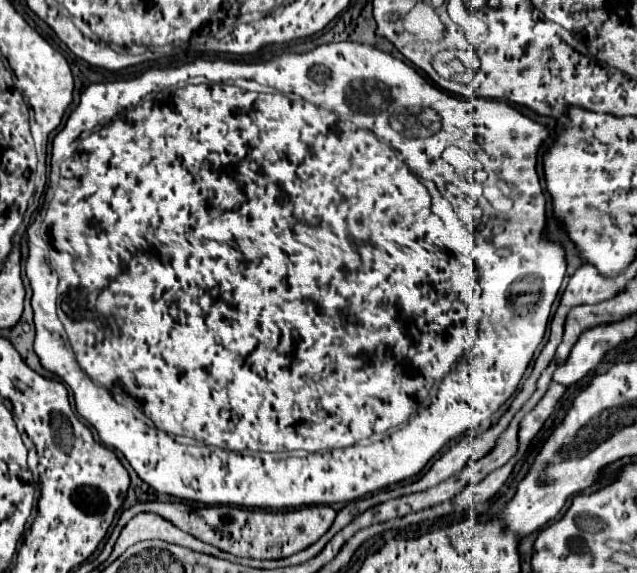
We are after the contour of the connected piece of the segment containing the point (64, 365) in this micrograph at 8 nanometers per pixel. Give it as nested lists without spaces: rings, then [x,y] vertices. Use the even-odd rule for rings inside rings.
[[[330,42],[306,54],[282,54],[270,62],[245,63],[222,58],[198,59],[179,68],[150,69],[141,76],[134,77],[134,80],[90,84],[80,96],[80,104],[70,114],[66,126],[56,134],[52,142],[52,162],[50,162],[52,168],[50,168],[50,182],[48,182],[46,194],[52,194],[54,186],[58,184],[58,174],[60,174],[60,184],[48,206],[44,224],[50,228],[50,234],[48,234],[52,244],[50,264],[56,272],[50,269],[48,262],[46,245],[49,241],[44,235],[42,222],[35,220],[26,232],[28,244],[30,244],[26,276],[32,286],[34,352],[38,354],[44,370],[52,372],[74,392],[78,414],[96,428],[100,442],[120,450],[124,458],[130,462],[130,466],[136,470],[136,474],[156,492],[170,494],[182,500],[210,504],[210,506],[228,504],[228,506],[242,506],[242,508],[286,510],[286,508],[300,508],[300,506],[312,506],[312,504],[352,502],[366,494],[372,494],[390,486],[392,480],[396,480],[396,484],[402,480],[408,480],[416,476],[428,464],[428,460],[436,454],[436,450],[430,450],[430,448],[442,450],[452,438],[460,438],[468,432],[482,434],[492,426],[492,416],[516,392],[544,336],[552,304],[556,300],[562,278],[566,274],[564,250],[558,244],[540,240],[540,232],[546,222],[546,216],[544,216],[546,198],[542,194],[540,180],[534,168],[536,168],[536,152],[542,140],[546,138],[546,134],[548,132],[542,124],[538,130],[536,122],[532,126],[524,114],[520,114],[518,110],[510,108],[504,102],[450,96],[442,92],[438,86],[434,86],[432,82],[426,82],[426,78],[416,68],[408,66],[406,62],[382,50],[376,50],[374,46],[358,44],[358,42]],[[398,104],[400,106],[424,104],[434,108],[442,116],[442,128],[430,138],[404,138],[402,134],[390,128],[388,112],[382,112],[382,106],[394,108]],[[90,128],[94,128],[92,134],[82,138],[78,152],[73,154],[73,149],[70,149],[71,144],[80,138],[84,130],[90,130]],[[396,152],[402,154],[408,166],[398,159]],[[168,160],[172,160],[172,176],[166,176]],[[450,165],[453,166],[457,177],[465,180],[466,202],[469,205],[471,203],[468,201],[469,187],[471,187],[471,194],[473,192],[480,196],[481,190],[487,187],[485,185],[487,178],[493,178],[493,185],[496,185],[499,190],[501,188],[503,190],[504,186],[505,194],[508,193],[514,200],[514,208],[510,210],[510,224],[500,224],[500,227],[493,229],[484,224],[484,231],[479,231],[483,211],[477,204],[466,206],[465,212],[461,212],[460,208],[458,218],[452,204],[440,194],[442,182],[450,182],[450,172],[452,172]],[[444,224],[448,226],[450,232],[464,230],[470,233],[478,232],[481,236],[472,260],[474,260],[476,284],[480,284],[480,312],[484,312],[484,316],[480,318],[480,324],[478,324],[476,344],[472,344],[468,352],[466,352],[468,342],[464,338],[468,304],[464,302],[466,308],[462,308],[462,300],[464,300],[462,264],[458,262],[454,252],[446,248]],[[88,376],[92,376],[96,384],[112,390],[114,396],[112,392],[96,386]],[[434,380],[440,380],[436,396],[430,400],[430,404],[420,406],[424,398],[428,396]],[[139,409],[146,418],[154,422],[154,426],[140,420]],[[170,434],[188,436],[194,440],[194,444],[178,446],[180,442],[170,438]],[[374,434],[382,438],[372,442],[372,446],[354,446],[356,442],[370,438]]]

